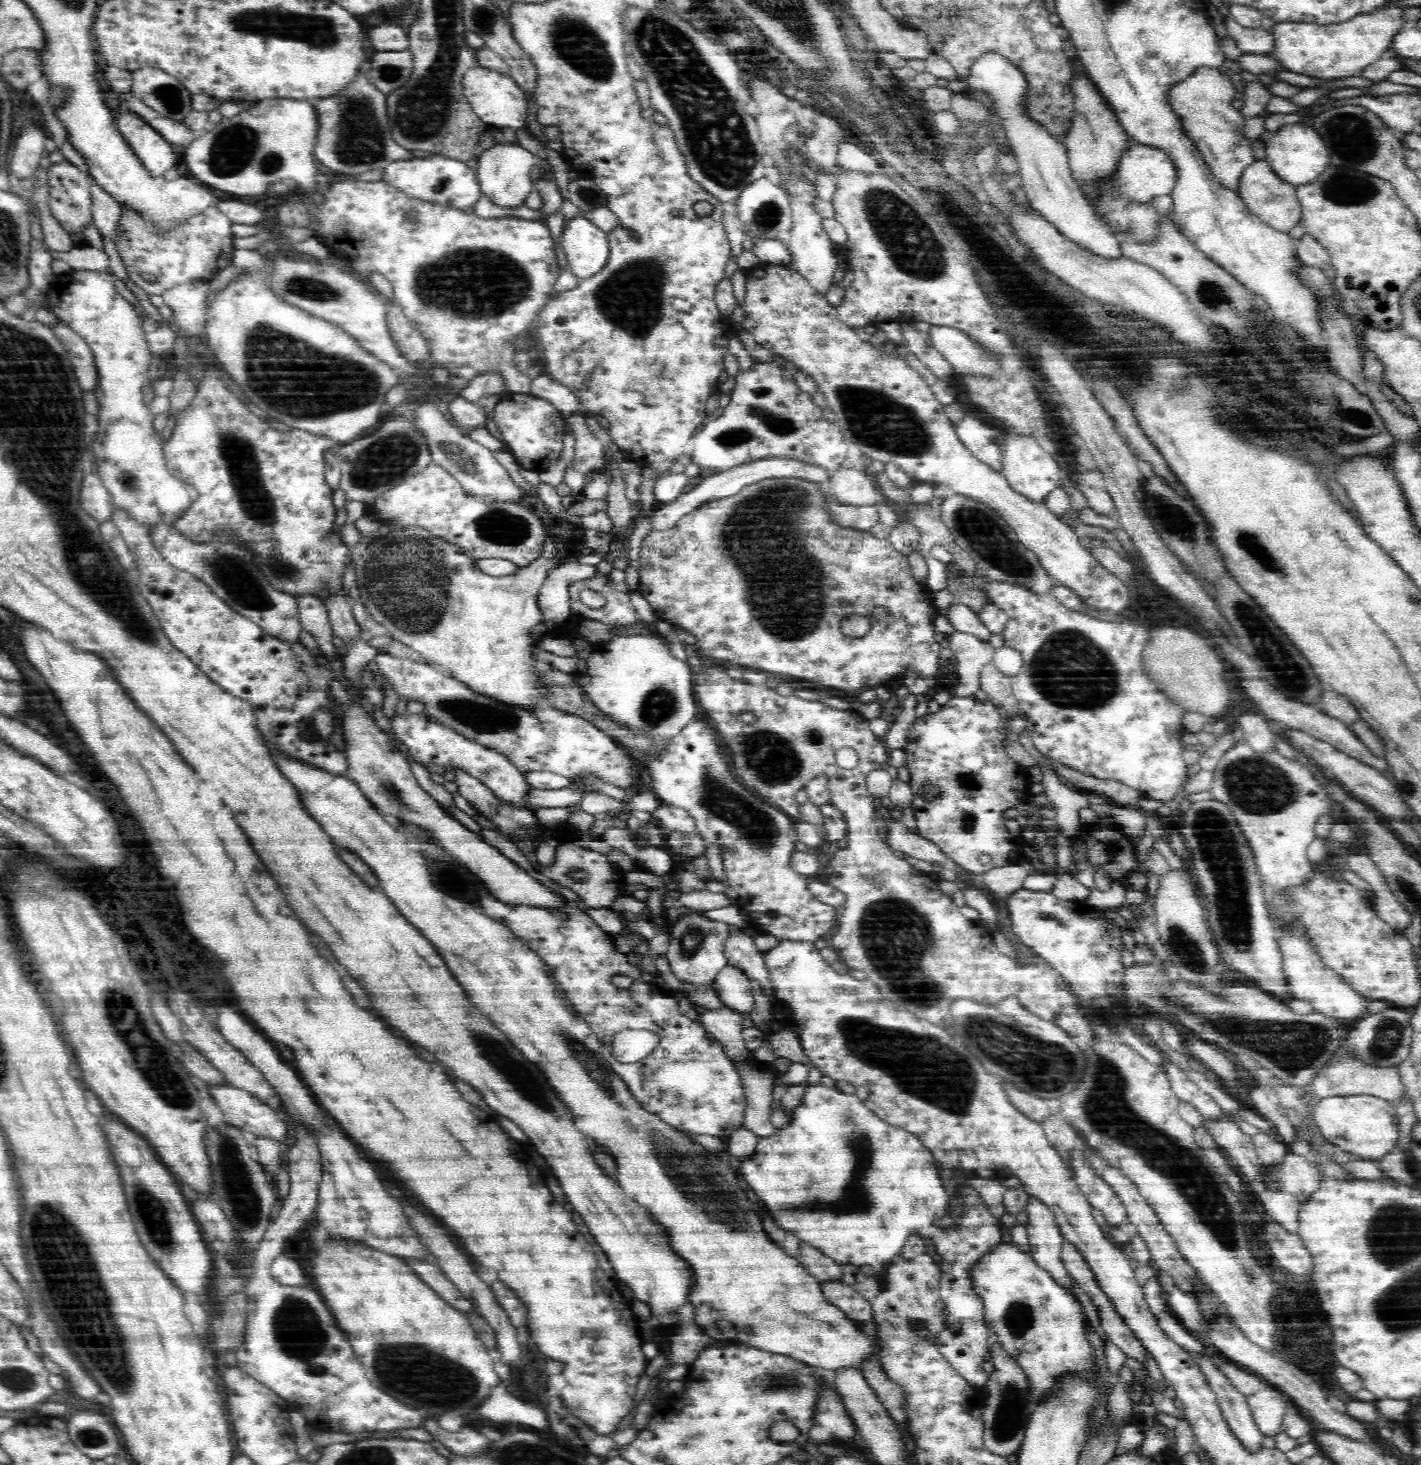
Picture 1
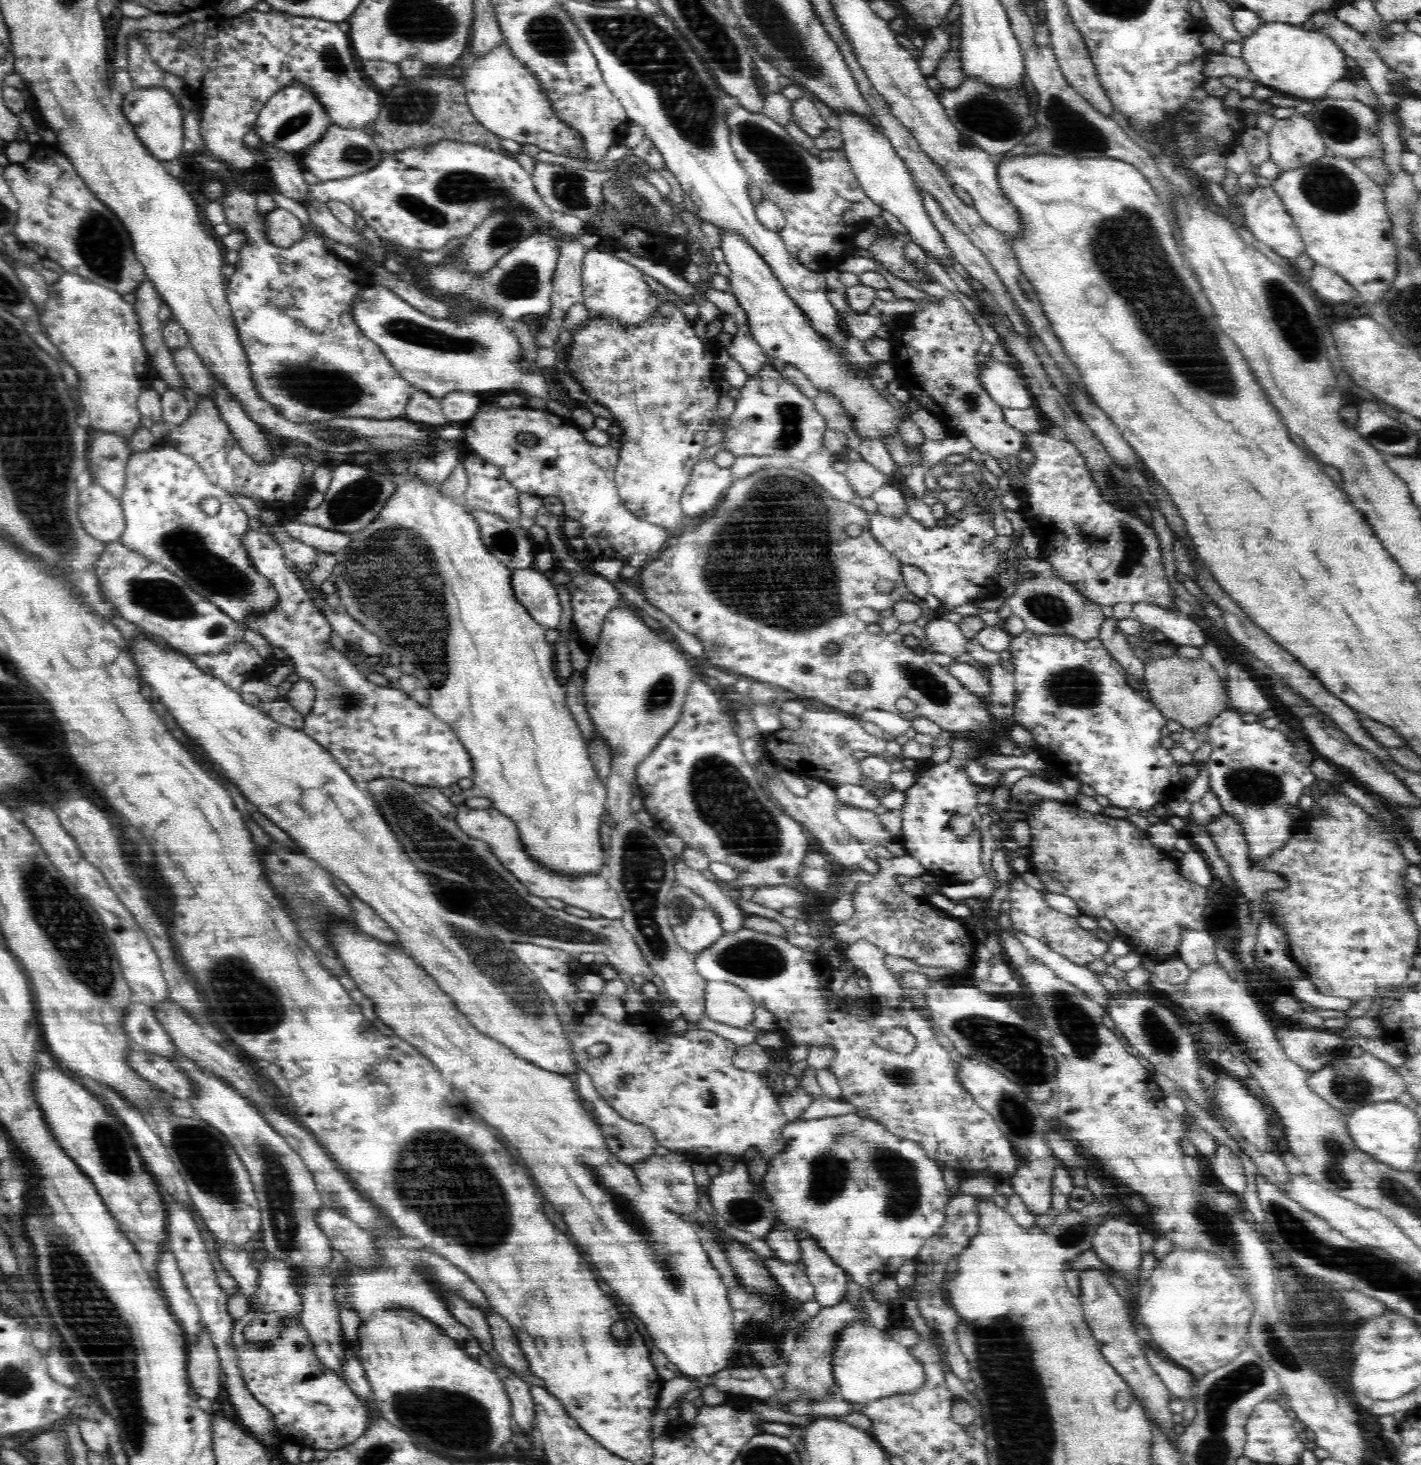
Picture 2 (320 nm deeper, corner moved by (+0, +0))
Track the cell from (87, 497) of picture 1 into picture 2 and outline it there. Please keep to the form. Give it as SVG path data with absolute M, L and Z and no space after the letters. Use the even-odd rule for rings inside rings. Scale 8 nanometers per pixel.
M97 482L80 491L76 509L84 530L92 537L106 544L121 538L126 524L121 502Z

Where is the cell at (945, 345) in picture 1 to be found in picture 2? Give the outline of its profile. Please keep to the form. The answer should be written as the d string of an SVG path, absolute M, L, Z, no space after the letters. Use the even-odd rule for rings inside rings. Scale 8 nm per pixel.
M991 357L991 361L984 365L978 362L980 381L988 395L1004 409L1027 410L1034 406L1034 399L1026 385L1026 380L1021 376L1014 363L1004 364Z

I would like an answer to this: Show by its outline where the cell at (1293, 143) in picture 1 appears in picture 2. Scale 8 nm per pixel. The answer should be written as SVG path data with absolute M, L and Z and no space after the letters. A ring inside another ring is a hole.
M1297 113L1286 119L1278 119L1268 134L1270 158L1282 171L1295 171L1322 158L1327 150L1316 125L1304 116L1306 114Z

